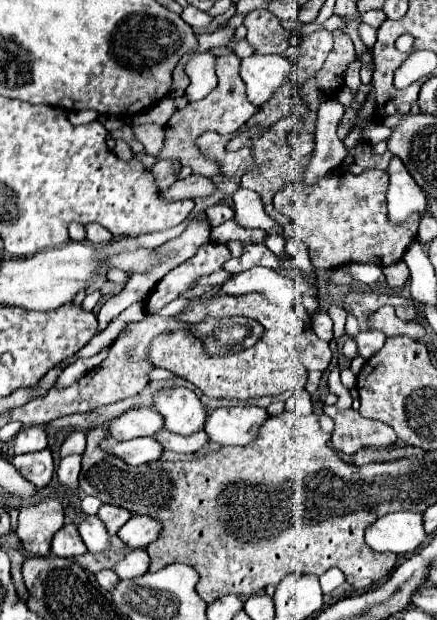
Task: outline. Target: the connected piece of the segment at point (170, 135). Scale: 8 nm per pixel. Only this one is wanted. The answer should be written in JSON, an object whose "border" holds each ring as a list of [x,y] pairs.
{"border":[[[231,53],[231,55],[223,55],[223,57],[217,57],[217,63],[215,63],[215,69],[217,69],[217,77],[219,77],[219,85],[201,101],[193,101],[189,103],[185,109],[179,109],[173,113],[173,117],[167,121],[165,125],[165,147],[163,151],[157,155],[159,159],[179,159],[183,165],[189,165],[193,169],[195,175],[205,175],[205,177],[215,177],[219,175],[219,169],[221,165],[217,161],[211,161],[211,159],[187,159],[187,153],[199,153],[197,147],[195,147],[195,141],[199,135],[203,135],[205,131],[213,131],[213,133],[219,133],[219,135],[231,135],[231,133],[237,133],[255,113],[257,113],[257,107],[247,99],[247,93],[245,93],[245,83],[243,79],[239,77],[239,63],[241,59]]]}

